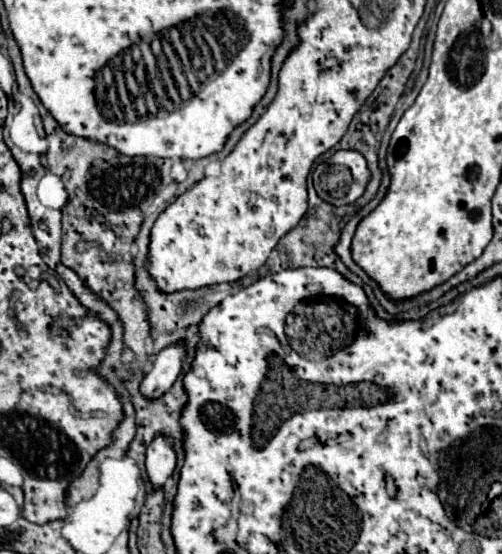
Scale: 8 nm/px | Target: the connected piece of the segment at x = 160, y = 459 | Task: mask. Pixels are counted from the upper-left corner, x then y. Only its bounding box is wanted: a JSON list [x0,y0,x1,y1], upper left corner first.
[146,437,176,489]

